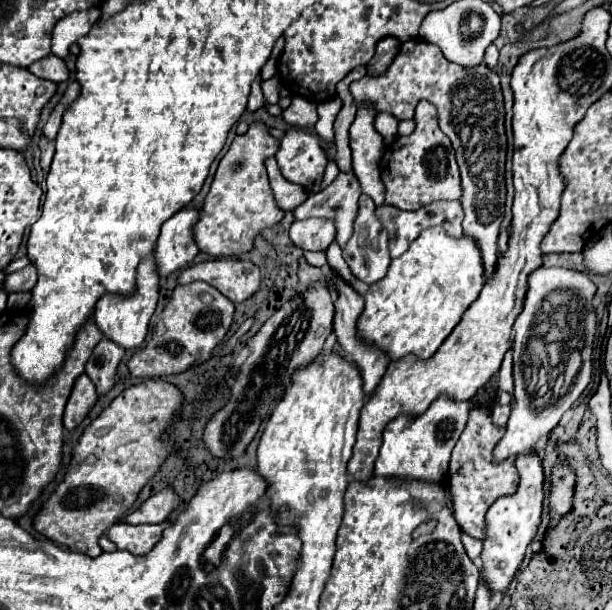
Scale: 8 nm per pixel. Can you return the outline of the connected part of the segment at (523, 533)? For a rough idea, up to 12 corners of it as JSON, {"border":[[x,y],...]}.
{"border":[[517,456],[519,488],[487,512],[481,576],[503,594],[543,506],[539,456]]}

